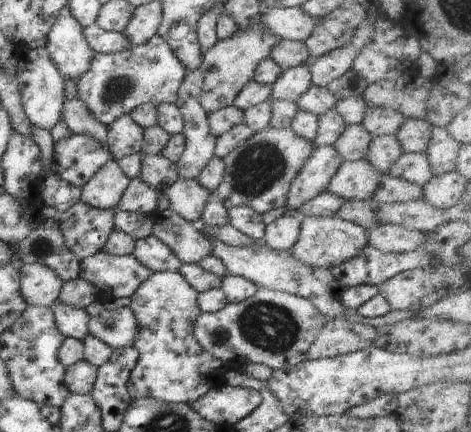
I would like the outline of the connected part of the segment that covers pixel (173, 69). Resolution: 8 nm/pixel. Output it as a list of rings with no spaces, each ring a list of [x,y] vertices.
[[[152,36],[145,44],[131,45],[115,54],[95,53],[89,70],[77,80],[77,98],[87,106],[93,118],[109,126],[120,116],[129,115],[137,106],[176,104],[183,78],[188,71],[177,60],[161,36]]]

